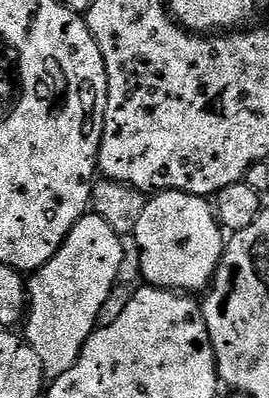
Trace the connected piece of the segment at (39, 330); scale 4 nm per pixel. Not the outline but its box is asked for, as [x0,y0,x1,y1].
[25,213,122,377]

